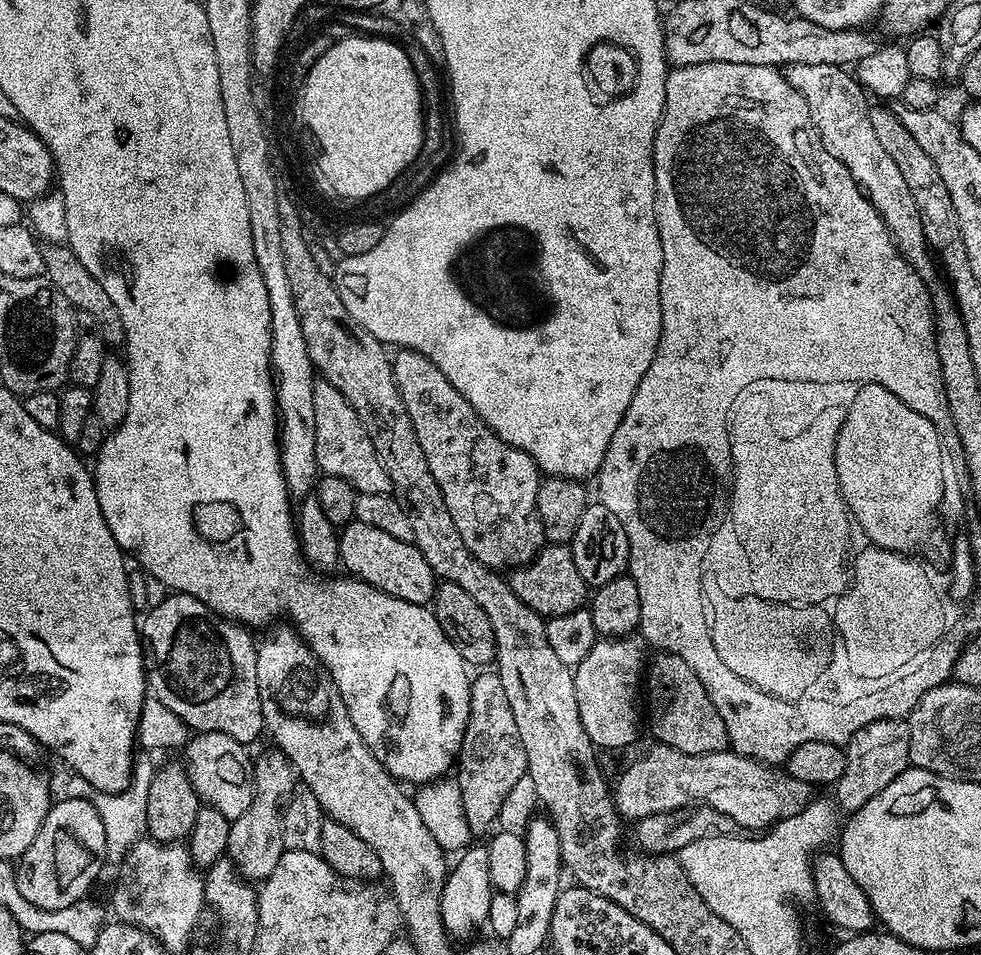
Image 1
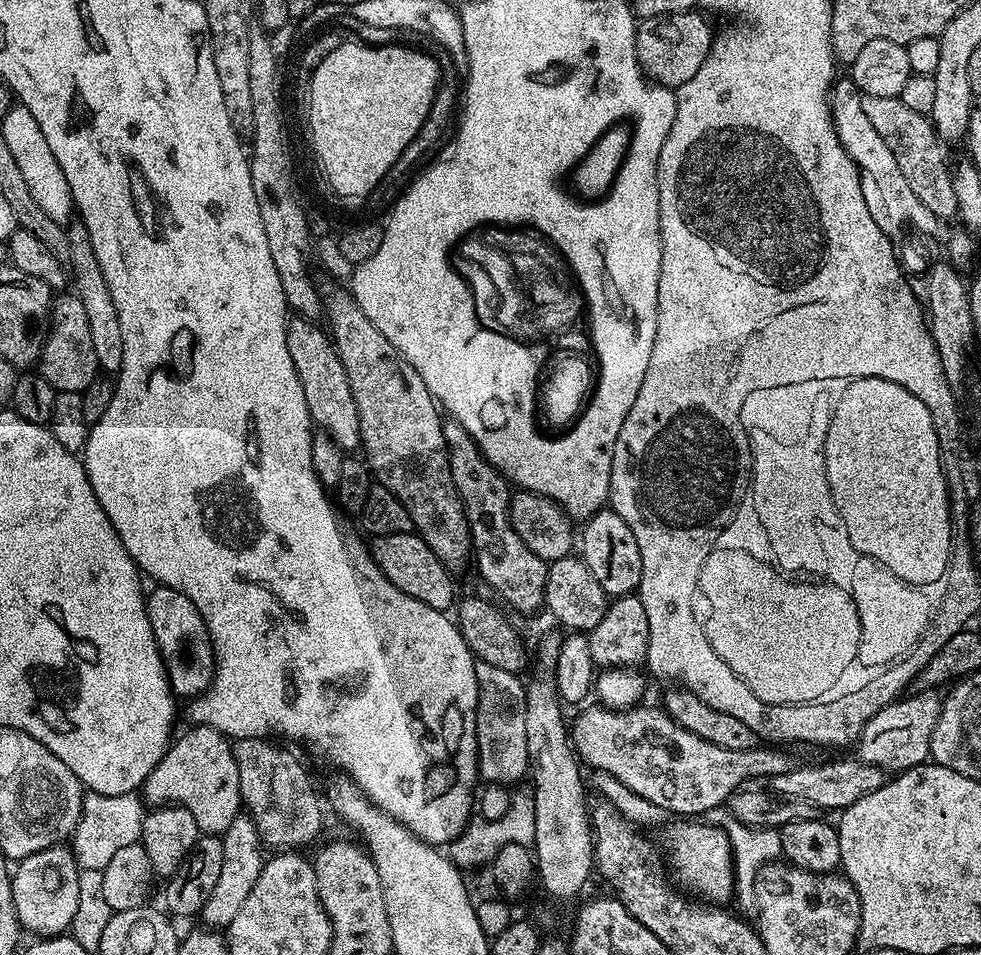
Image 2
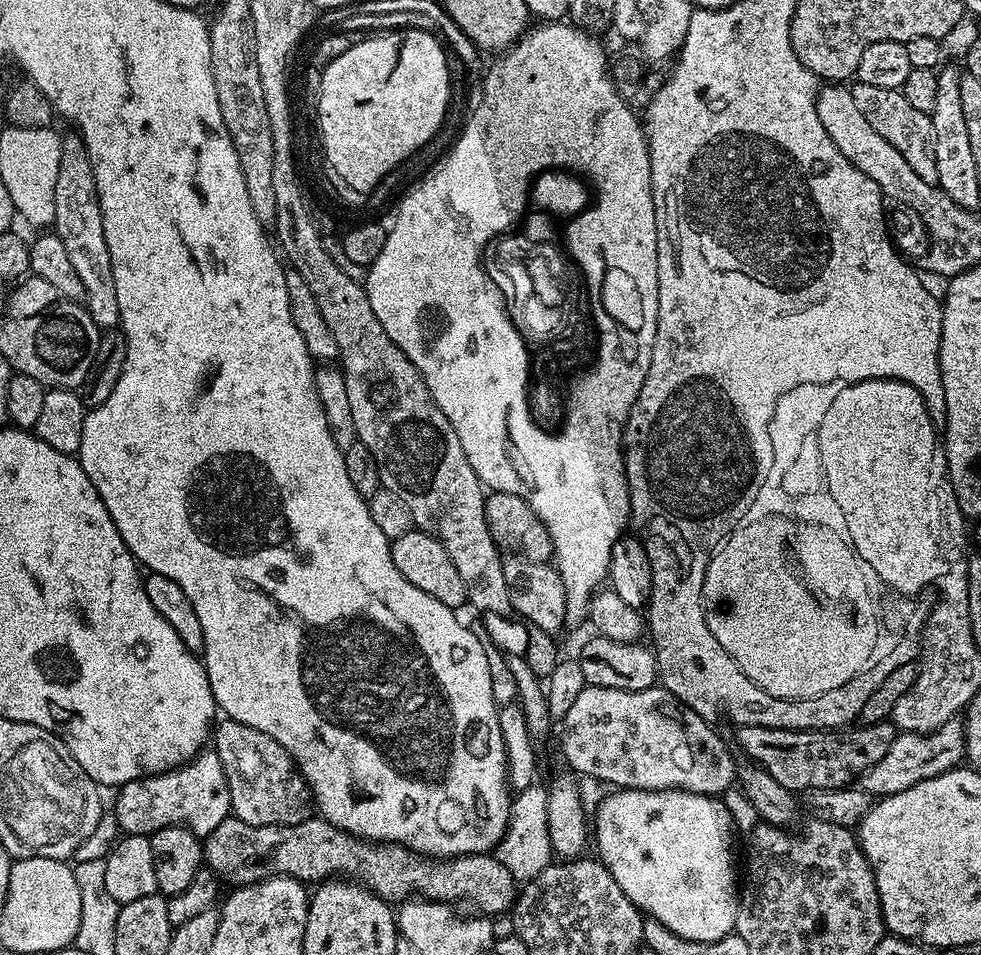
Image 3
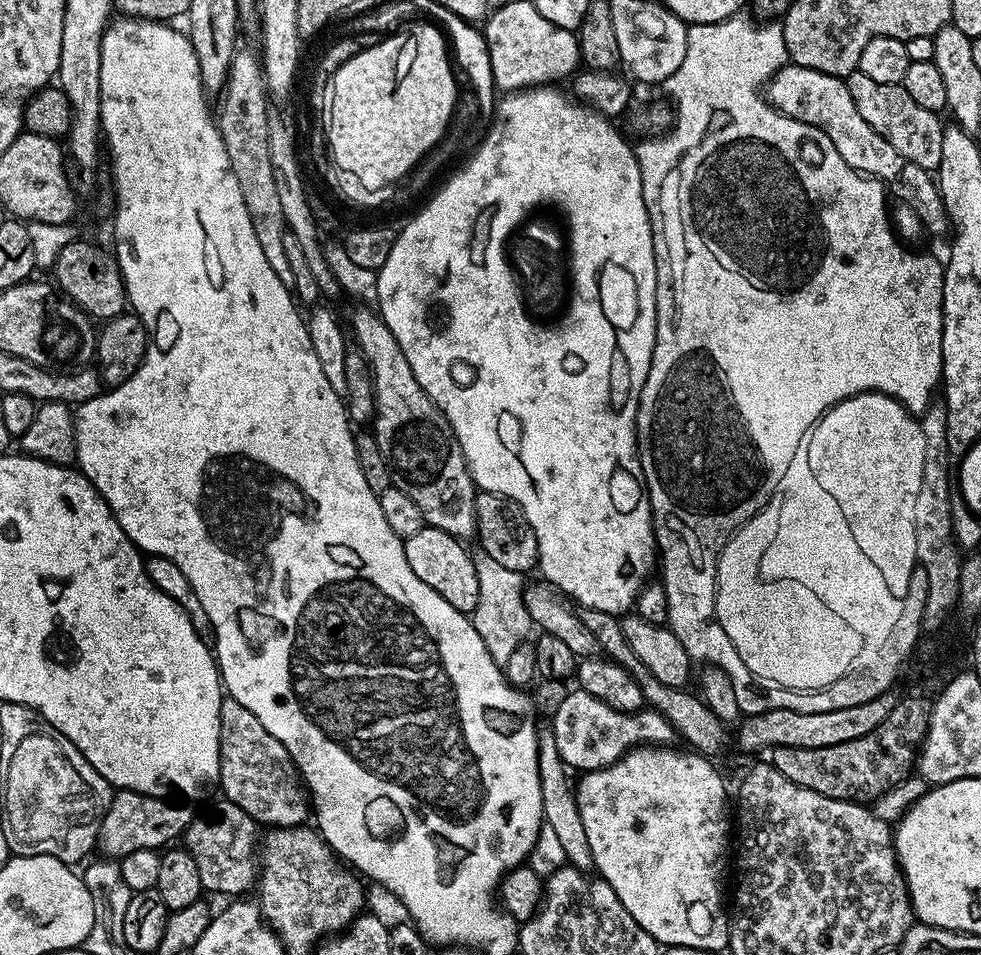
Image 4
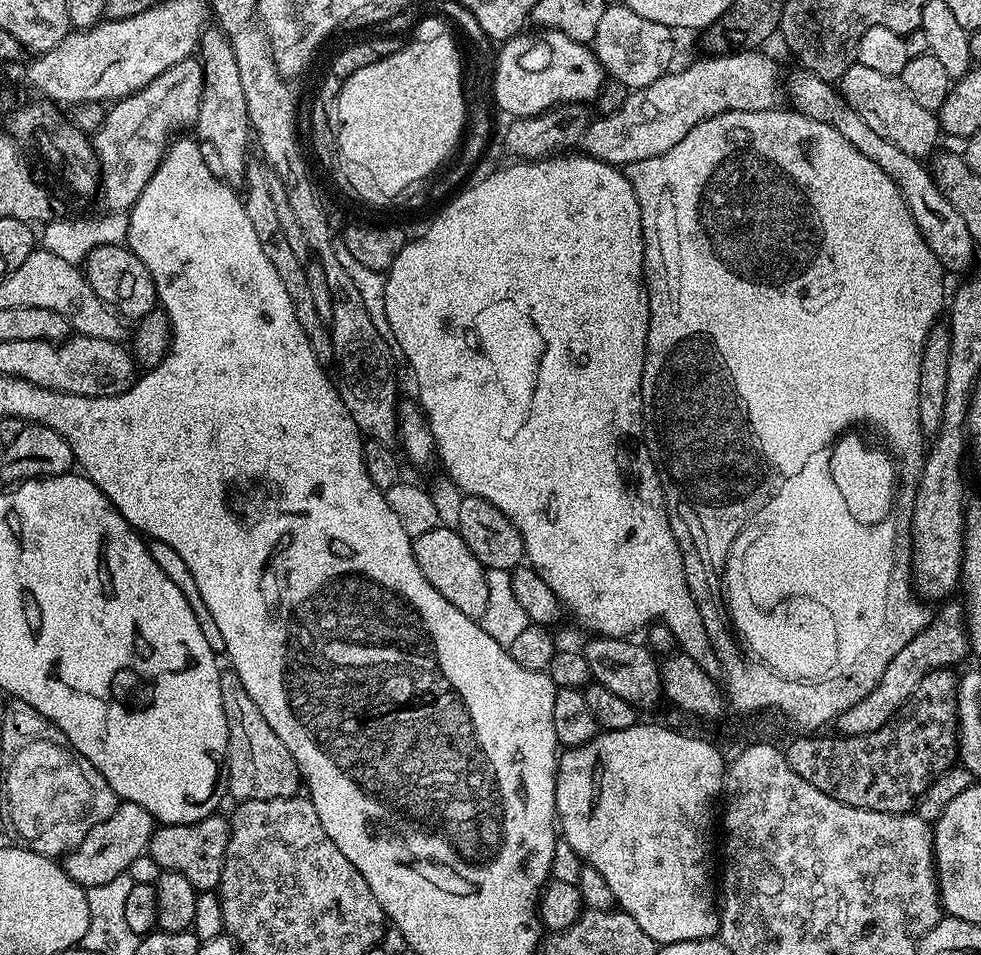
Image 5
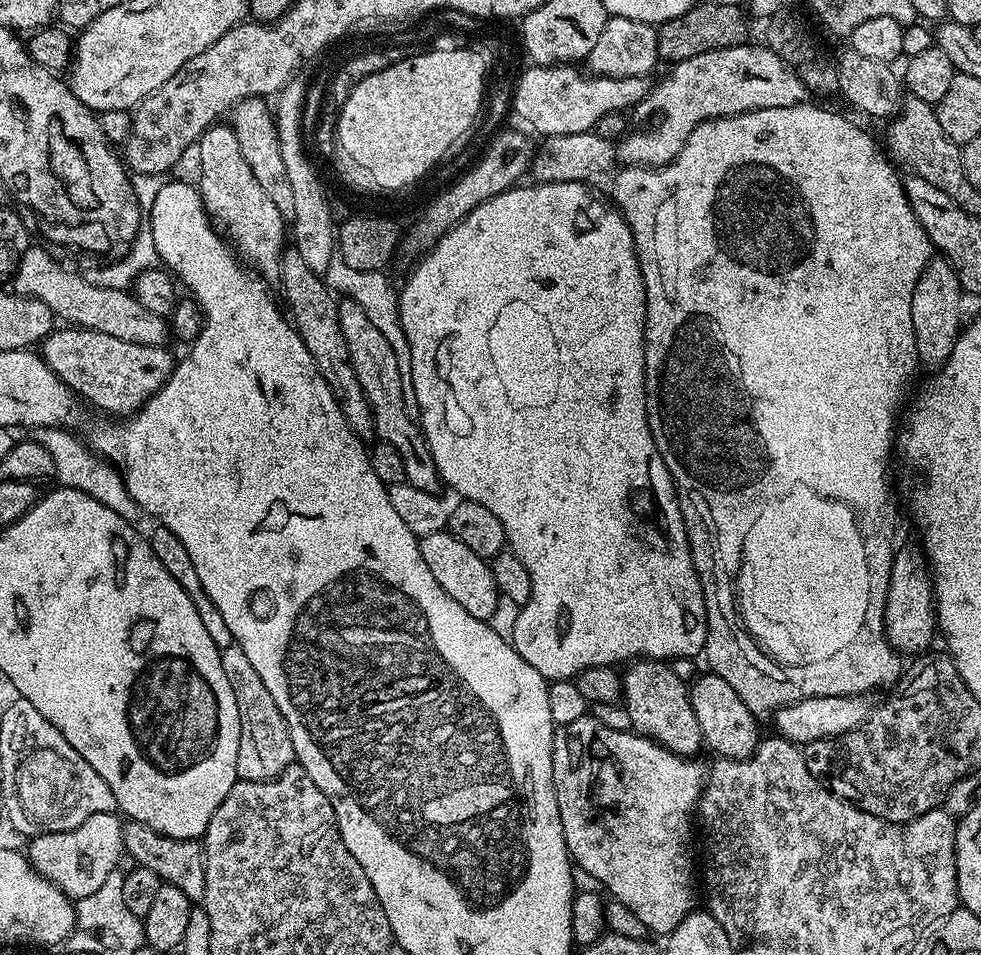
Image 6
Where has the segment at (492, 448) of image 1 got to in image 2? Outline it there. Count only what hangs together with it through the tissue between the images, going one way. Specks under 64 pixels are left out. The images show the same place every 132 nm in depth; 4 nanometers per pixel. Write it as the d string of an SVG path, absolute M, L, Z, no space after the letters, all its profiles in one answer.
M444 424L444 436L448 450L449 468L453 484L464 506L471 536L471 551L476 558L480 576L516 612L536 612L544 608L544 587L548 577L549 561L538 558L512 528L508 501L510 481L480 453L480 447L466 434L462 425Z

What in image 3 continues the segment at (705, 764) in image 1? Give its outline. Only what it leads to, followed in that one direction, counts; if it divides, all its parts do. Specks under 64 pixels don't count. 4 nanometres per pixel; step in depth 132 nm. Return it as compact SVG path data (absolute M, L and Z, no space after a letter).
M953 718L933 732L900 732L890 750L874 762L872 769L860 777L858 784L873 798L893 796L926 778L949 772L964 759L964 726L959 719Z

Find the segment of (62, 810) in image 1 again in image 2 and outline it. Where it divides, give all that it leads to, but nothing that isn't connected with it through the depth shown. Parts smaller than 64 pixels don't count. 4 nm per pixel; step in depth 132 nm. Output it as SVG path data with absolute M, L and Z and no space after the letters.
M53 846L35 852L15 865L12 877L14 910L20 919L21 929L37 932L40 938L51 938L67 933L72 927L74 910L78 910L78 874L72 849Z

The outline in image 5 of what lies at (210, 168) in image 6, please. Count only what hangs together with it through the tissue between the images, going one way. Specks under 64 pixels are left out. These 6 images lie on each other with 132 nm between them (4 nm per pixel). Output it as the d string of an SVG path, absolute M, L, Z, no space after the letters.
M219 26L205 27L200 35L198 60L204 73L204 89L198 106L198 118L194 125L194 132L197 132L195 135L203 141L211 155L212 152L216 155L214 164L220 179L233 186L243 185L246 165L250 160L248 157L250 125L246 110L246 94L242 78L238 78L238 62L234 62L234 50Z

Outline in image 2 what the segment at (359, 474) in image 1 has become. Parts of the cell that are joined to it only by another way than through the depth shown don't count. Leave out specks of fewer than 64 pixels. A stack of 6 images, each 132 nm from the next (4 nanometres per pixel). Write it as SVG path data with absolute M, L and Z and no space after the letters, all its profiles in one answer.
M292 318L286 330L286 350L290 350L290 362L298 370L302 382L302 394L306 394L306 406L312 415L312 423L319 431L326 433L341 450L361 447L358 409L350 380L339 357L335 343L327 331L319 328L319 323L303 318Z

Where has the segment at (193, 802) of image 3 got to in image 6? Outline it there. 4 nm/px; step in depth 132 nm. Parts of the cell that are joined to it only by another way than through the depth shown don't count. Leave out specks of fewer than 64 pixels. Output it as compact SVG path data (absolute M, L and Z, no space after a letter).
M116 812L94 814L86 818L82 826L74 826L74 830L43 832L40 836L31 837L27 844L26 855L34 870L38 870L38 874L42 874L51 884L61 888L68 895L69 900L75 902L86 898L86 894L94 894L94 890L98 890L98 886L106 882L108 875L116 871L118 858L124 853L124 824Z

